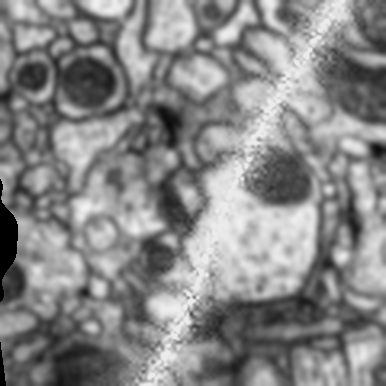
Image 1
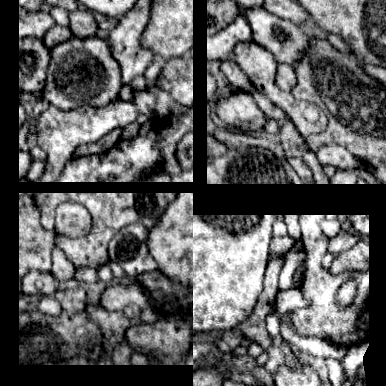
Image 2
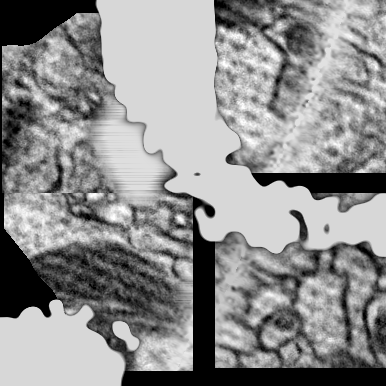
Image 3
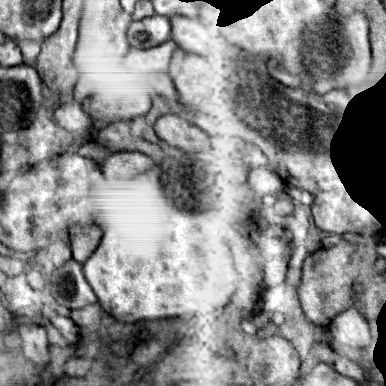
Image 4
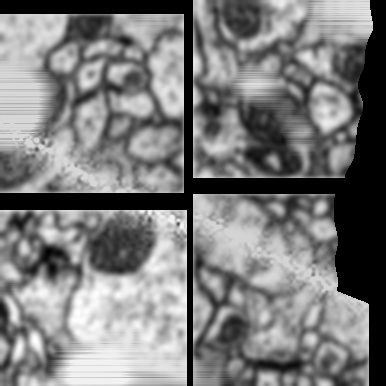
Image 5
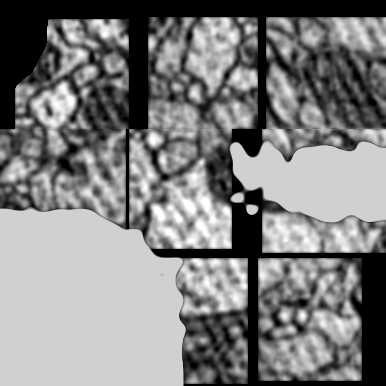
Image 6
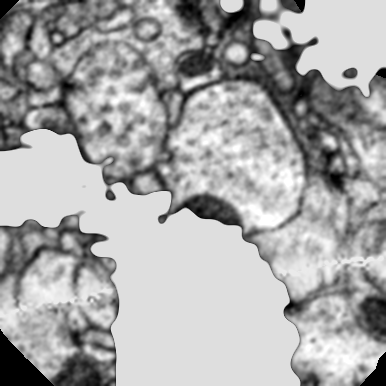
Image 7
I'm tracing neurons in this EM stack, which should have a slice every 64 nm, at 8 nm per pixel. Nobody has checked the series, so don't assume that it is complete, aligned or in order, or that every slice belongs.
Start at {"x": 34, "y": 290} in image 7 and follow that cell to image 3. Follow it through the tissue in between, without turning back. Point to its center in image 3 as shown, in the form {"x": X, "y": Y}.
{"x": 320, "y": 303}

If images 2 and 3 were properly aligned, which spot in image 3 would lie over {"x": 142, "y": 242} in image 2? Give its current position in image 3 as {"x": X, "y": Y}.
{"x": 286, "y": 50}

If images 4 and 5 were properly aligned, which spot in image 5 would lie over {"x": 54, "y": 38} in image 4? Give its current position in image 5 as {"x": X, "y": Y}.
{"x": 224, "y": 49}

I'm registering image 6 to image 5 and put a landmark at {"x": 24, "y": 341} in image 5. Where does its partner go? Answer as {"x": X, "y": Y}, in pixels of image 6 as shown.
{"x": 333, "y": 283}

